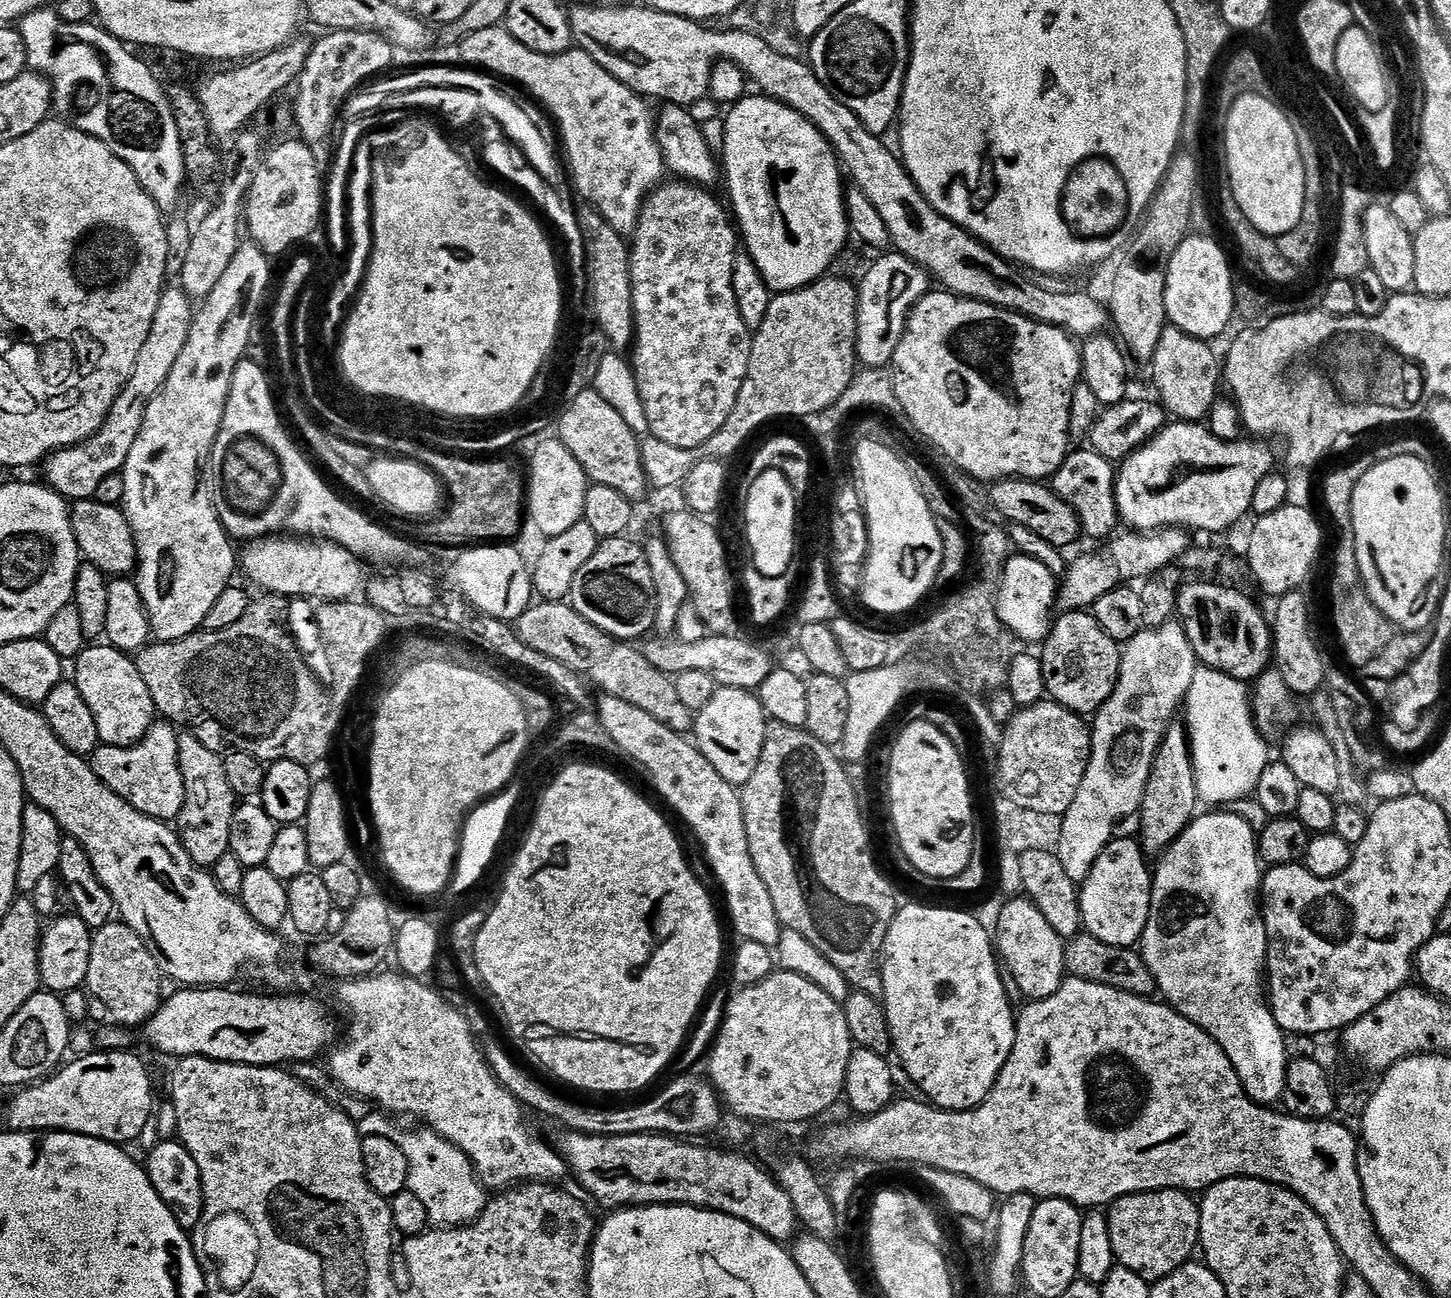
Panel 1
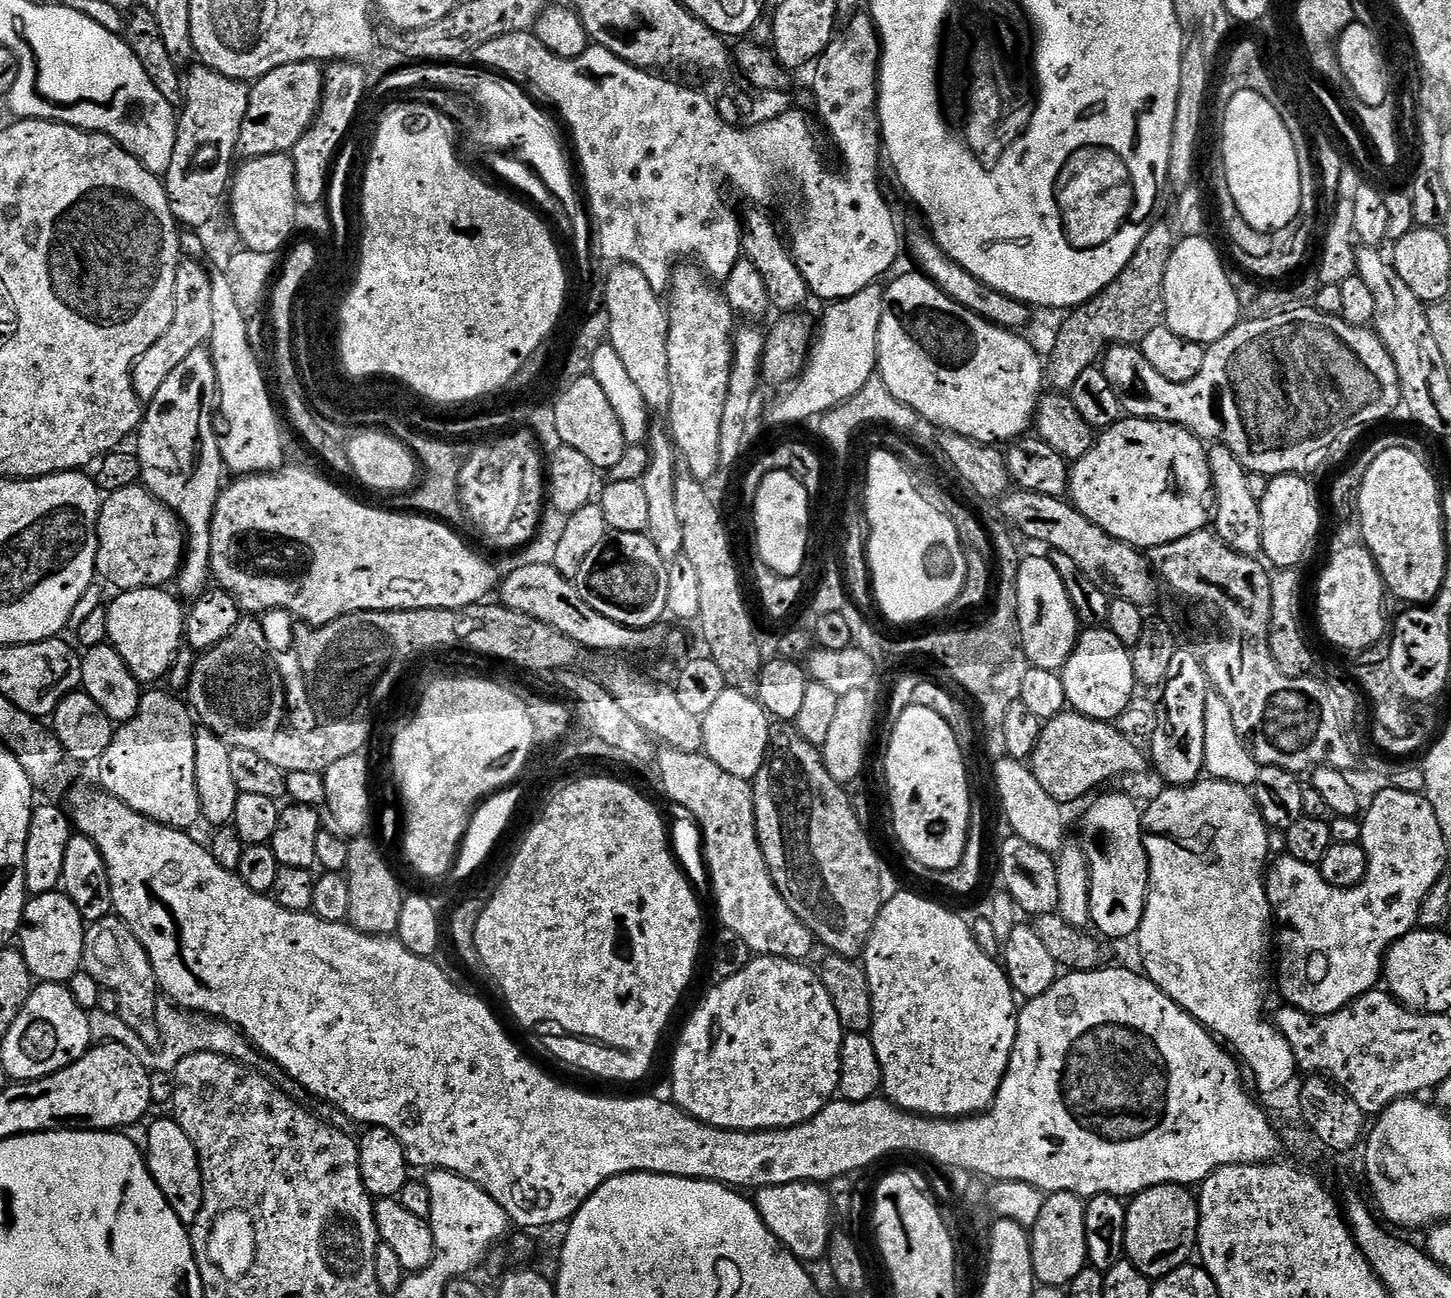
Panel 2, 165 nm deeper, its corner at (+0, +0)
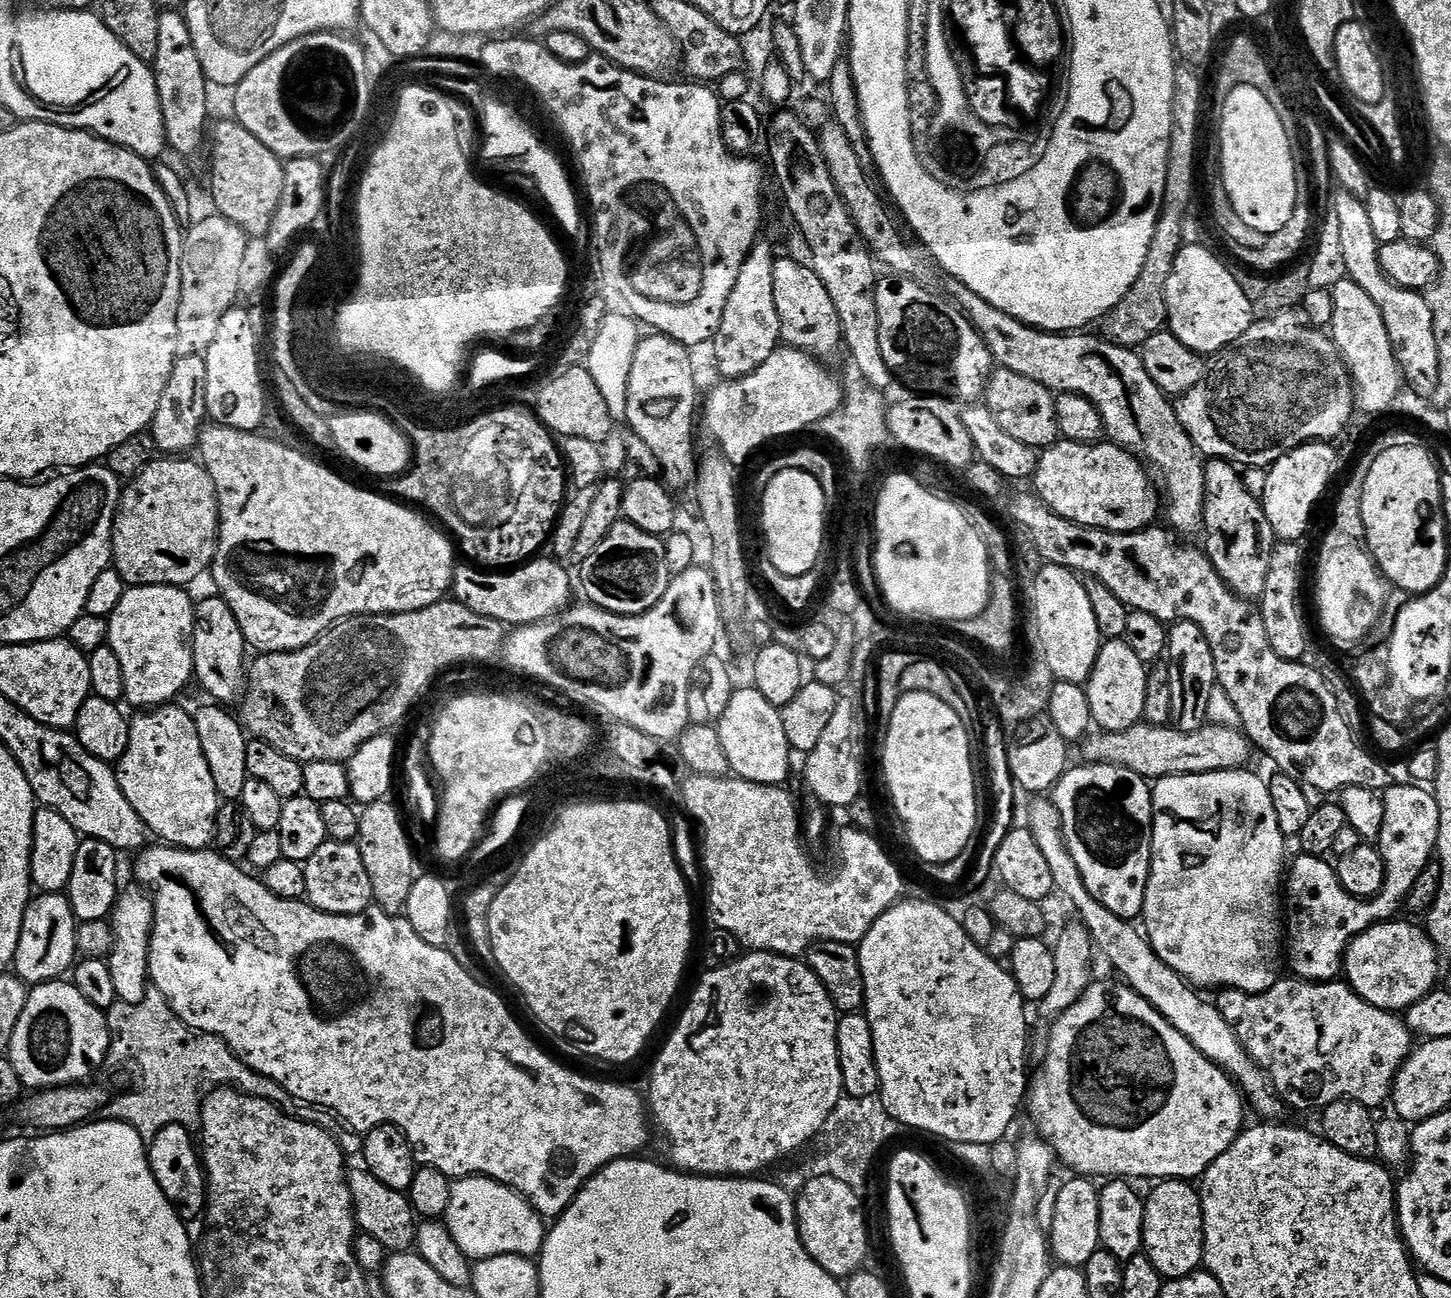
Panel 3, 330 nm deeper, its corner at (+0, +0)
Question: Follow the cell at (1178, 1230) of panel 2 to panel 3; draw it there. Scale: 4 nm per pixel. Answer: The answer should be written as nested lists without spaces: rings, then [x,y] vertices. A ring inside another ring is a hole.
[[[1162,1180],[1144,1202],[1142,1252],[1165,1281],[1191,1276],[1204,1263],[1204,1211],[1200,1193],[1189,1181]]]

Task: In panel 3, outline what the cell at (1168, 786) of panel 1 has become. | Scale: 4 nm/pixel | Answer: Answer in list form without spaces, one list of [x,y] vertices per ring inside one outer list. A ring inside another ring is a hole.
[[[1180,620],[1168,628],[1166,663],[1170,670],[1171,723],[1181,732],[1203,728],[1208,723],[1206,705],[1210,702],[1210,690],[1216,684],[1216,667],[1210,642],[1206,642],[1206,634],[1202,634],[1194,622]]]

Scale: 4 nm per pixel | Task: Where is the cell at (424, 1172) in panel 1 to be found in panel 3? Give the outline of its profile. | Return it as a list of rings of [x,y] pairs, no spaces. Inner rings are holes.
[[[462,1176],[453,1179],[450,1206],[442,1218],[442,1223],[450,1230],[454,1242],[458,1242],[458,1246],[462,1246],[468,1259],[473,1262],[506,1254],[536,1258],[544,1250],[545,1217],[532,1209],[527,1200],[519,1196],[513,1188],[507,1188],[502,1182],[492,1180],[489,1176]]]

